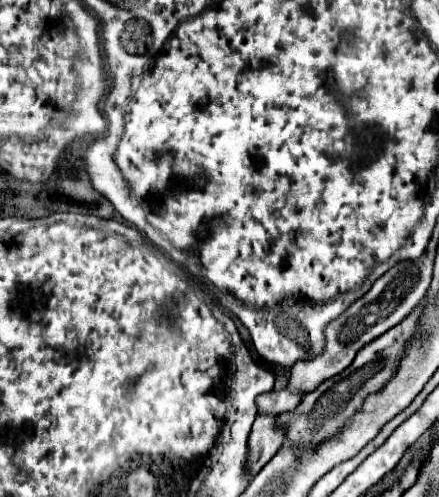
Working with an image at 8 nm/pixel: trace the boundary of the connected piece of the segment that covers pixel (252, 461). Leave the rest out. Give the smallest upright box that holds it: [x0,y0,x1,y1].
[248,413,286,475]

